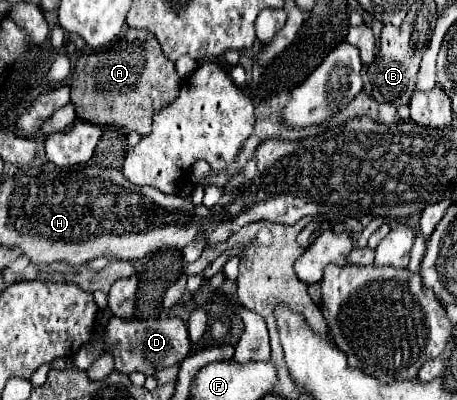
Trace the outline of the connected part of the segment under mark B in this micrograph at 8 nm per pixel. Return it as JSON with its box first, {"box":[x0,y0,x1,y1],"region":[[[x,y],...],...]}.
{"box":[367,16,437,106],"region":[[[407,16],[399,28],[389,24],[383,26],[381,38],[379,38],[379,50],[375,54],[373,64],[367,70],[369,80],[373,84],[373,98],[377,98],[377,102],[391,102],[395,106],[407,104],[409,94],[415,88],[419,62],[425,48],[429,46],[435,22],[437,22],[437,16]]]}

